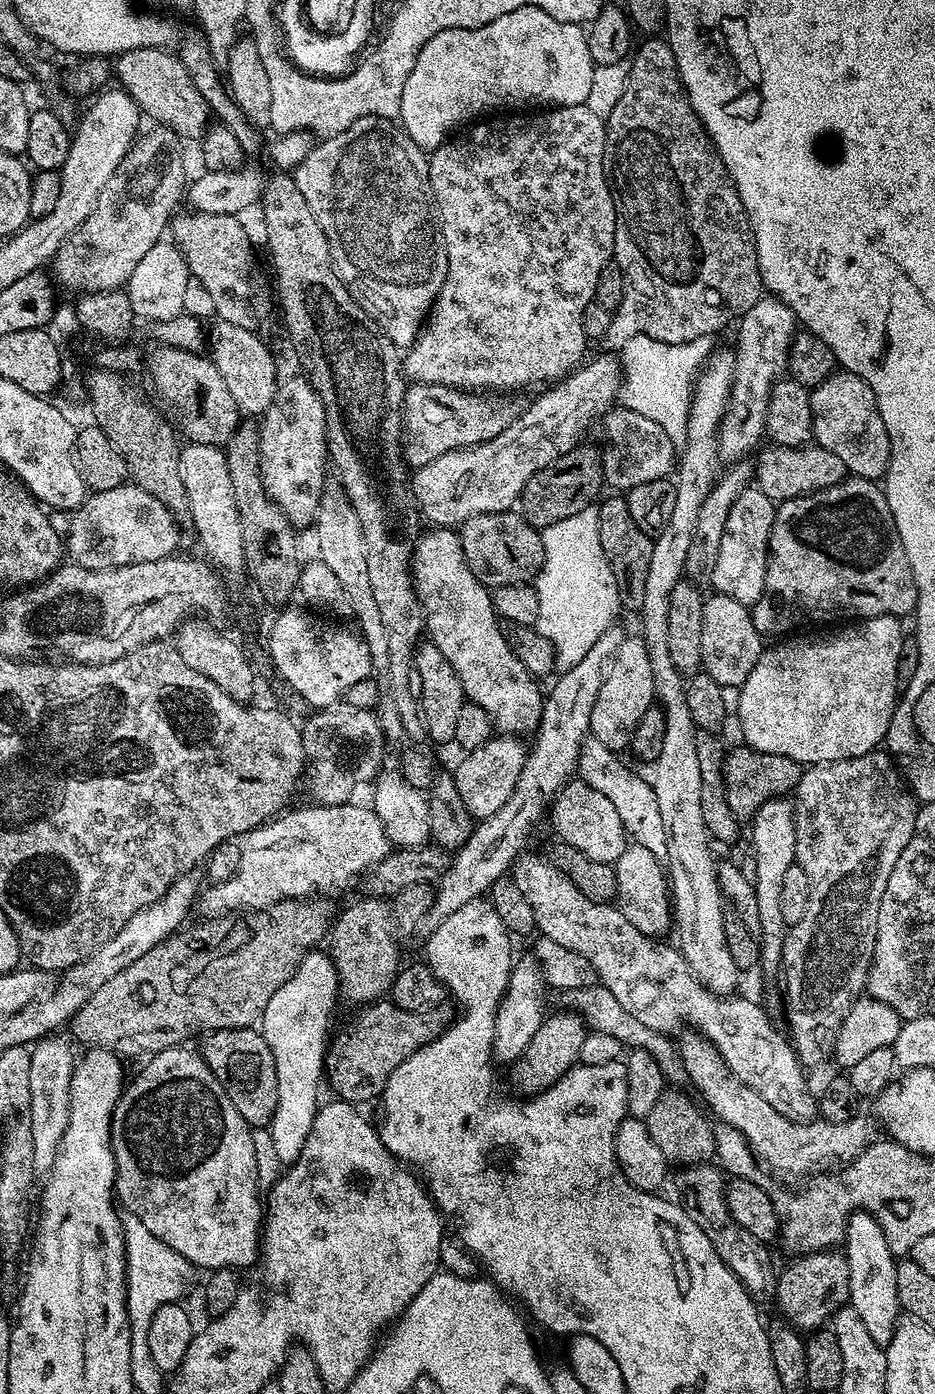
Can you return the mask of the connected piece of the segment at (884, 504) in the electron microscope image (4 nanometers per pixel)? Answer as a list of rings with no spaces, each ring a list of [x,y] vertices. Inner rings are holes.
[[[848,474],[834,486],[820,488],[817,492],[800,492],[794,498],[779,501],[768,550],[764,593],[750,608],[752,621],[761,637],[783,637],[803,620],[844,620],[847,616],[860,620],[872,616],[905,618],[915,613],[918,586],[914,586],[914,570],[910,558],[906,558],[902,538],[898,538],[883,487],[875,480]]]

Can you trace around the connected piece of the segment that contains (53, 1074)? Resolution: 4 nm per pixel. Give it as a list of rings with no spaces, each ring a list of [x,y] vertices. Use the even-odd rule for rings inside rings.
[[[48,1034],[35,1041],[30,1048],[30,1110],[28,1121],[34,1134],[34,1166],[37,1173],[47,1173],[52,1167],[56,1153],[60,1151],[60,1139],[68,1125],[68,1102],[70,1100],[70,1082],[74,1067],[72,1048],[55,1040]]]

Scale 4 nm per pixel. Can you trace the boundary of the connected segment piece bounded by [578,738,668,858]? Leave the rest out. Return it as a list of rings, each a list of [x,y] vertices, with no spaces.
[[[591,738],[580,745],[579,779],[586,781],[594,790],[606,794],[614,810],[618,810],[618,818],[622,818],[624,831],[631,843],[646,846],[655,856],[667,857],[666,826],[662,822],[662,810],[658,810],[658,798],[654,794],[651,783],[644,780],[636,772],[631,772],[613,749],[602,746],[602,742]]]

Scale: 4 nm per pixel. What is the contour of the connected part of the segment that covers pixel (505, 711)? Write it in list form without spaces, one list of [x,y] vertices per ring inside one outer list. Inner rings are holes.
[[[436,526],[428,532],[424,537],[417,539],[415,541],[414,547],[412,549],[412,558],[410,561],[410,567],[412,570],[412,578],[414,581],[414,587],[416,589],[416,595],[420,597],[420,602],[424,610],[424,626],[426,629],[427,639],[434,646],[438,646],[438,650],[442,650],[442,655],[446,657],[446,662],[450,662],[450,666],[454,666],[454,674],[458,674],[458,682],[462,682],[462,690],[464,691],[465,697],[471,703],[482,706],[482,710],[486,710],[486,714],[490,714],[493,725],[501,733],[504,734],[524,734],[520,732],[528,732],[528,734],[535,733],[536,727],[540,724],[540,719],[542,718],[542,710],[544,709],[544,698],[545,693],[540,692],[540,688],[537,679],[533,677],[526,670],[523,662],[521,662],[519,656],[516,655],[513,645],[510,640],[504,637],[504,632],[500,627],[502,627],[501,621],[498,619],[494,606],[492,605],[492,593],[478,578],[474,578],[474,570],[470,570],[470,566],[466,562],[466,554],[462,554],[462,542],[460,541],[459,531],[453,530],[448,526]]]

